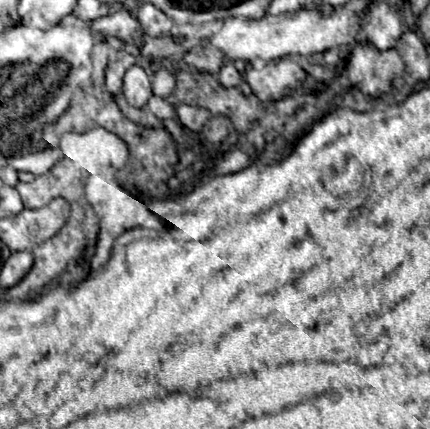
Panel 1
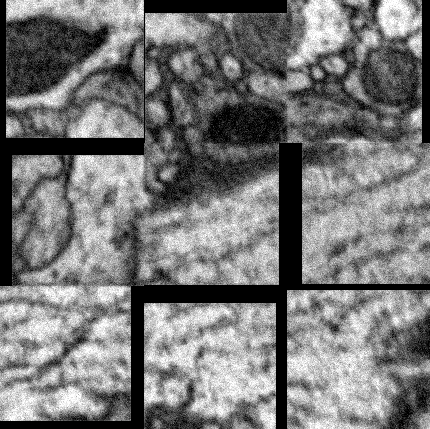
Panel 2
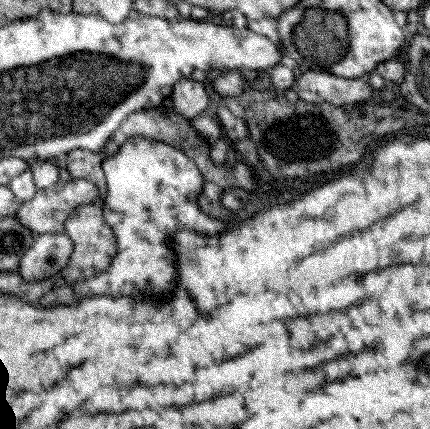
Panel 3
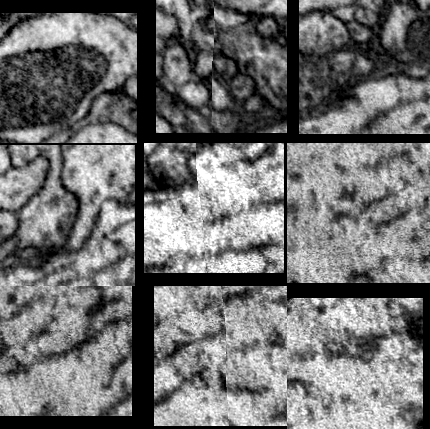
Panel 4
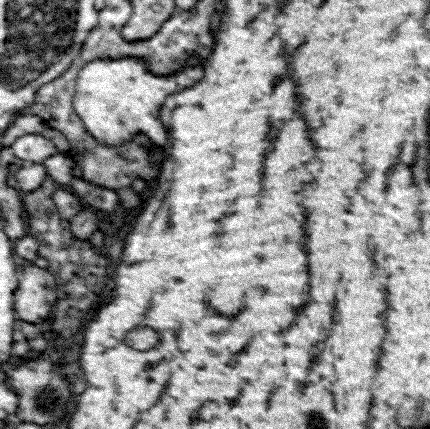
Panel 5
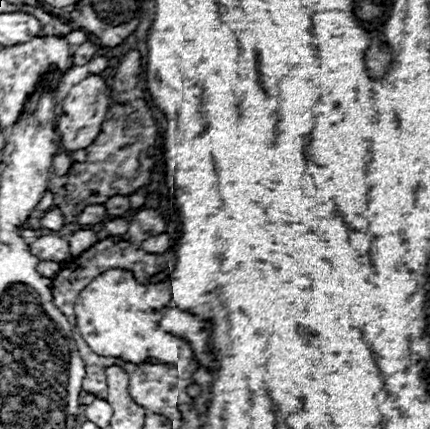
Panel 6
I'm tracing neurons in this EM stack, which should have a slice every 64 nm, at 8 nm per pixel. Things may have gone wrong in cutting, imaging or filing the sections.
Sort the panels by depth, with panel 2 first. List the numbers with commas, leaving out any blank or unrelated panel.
2, 3, 6, 4, 5, 1

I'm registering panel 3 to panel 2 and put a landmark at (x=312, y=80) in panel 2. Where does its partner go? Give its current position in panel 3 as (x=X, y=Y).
(x=372, y=89)

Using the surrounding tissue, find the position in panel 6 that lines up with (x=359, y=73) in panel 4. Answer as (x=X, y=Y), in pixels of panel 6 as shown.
(x=133, y=75)

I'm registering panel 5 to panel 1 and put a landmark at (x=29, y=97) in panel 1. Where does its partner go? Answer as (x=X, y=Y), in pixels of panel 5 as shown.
(x=44, y=38)

